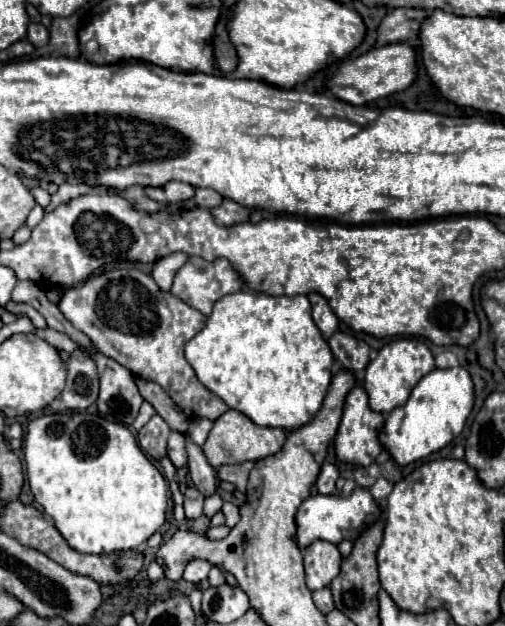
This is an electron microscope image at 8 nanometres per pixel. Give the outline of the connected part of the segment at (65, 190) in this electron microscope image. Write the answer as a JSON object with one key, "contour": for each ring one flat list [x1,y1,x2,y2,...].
{"contour":[[60,184,58,192,52,194,52,200,50,200,50,204,44,208,44,212,50,212,50,210,54,210,60,202,66,202,66,200,70,200,70,198,74,198,74,196,78,196,78,194,82,194,82,192,90,192,90,190,92,190,92,188,90,188,88,184]]}

